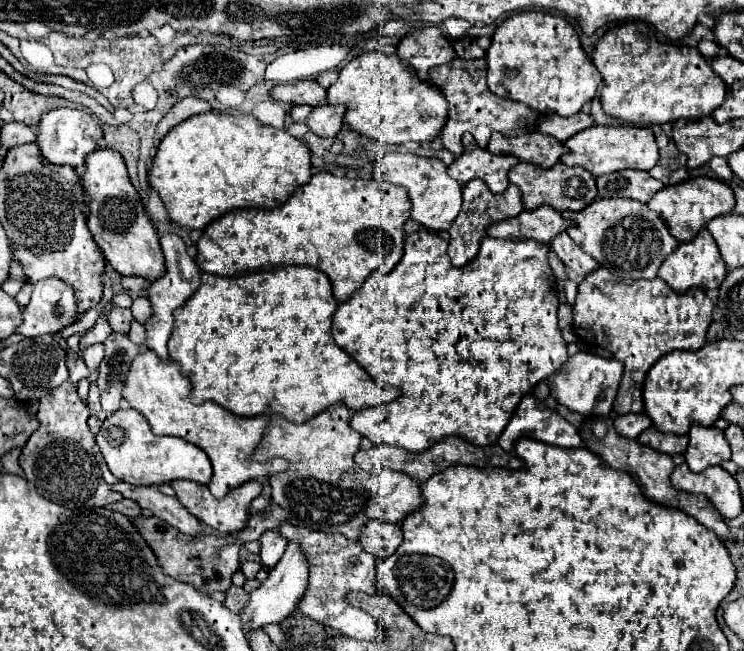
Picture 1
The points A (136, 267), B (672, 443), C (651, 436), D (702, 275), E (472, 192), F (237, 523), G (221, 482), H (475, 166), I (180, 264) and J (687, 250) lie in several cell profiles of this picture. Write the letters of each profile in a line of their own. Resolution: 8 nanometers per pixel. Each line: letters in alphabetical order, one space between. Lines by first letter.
A
B C
D J
E
F
G
H
I

